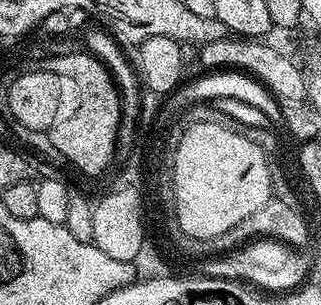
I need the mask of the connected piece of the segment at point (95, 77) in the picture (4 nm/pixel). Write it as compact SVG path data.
M62 51L54 57L45 59L43 67L47 71L51 71L59 79L59 108L55 114L55 123L51 123L51 127L49 128L47 140L53 144L54 151L57 152L59 156L66 157L79 172L86 173L87 176L94 177L94 179L100 178L101 175L110 168L108 165L111 163L114 164L115 161L114 153L117 147L117 132L119 131L121 119L121 94L118 92L116 80L114 80L112 74L109 73L109 70L105 68L104 63L88 51L81 51L81 53L68 53L68 51Z

